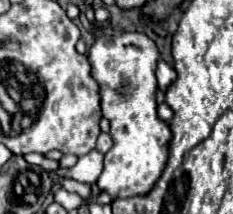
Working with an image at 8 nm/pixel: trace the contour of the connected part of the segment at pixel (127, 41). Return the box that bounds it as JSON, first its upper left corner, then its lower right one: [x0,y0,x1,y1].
[90,32,170,198]

